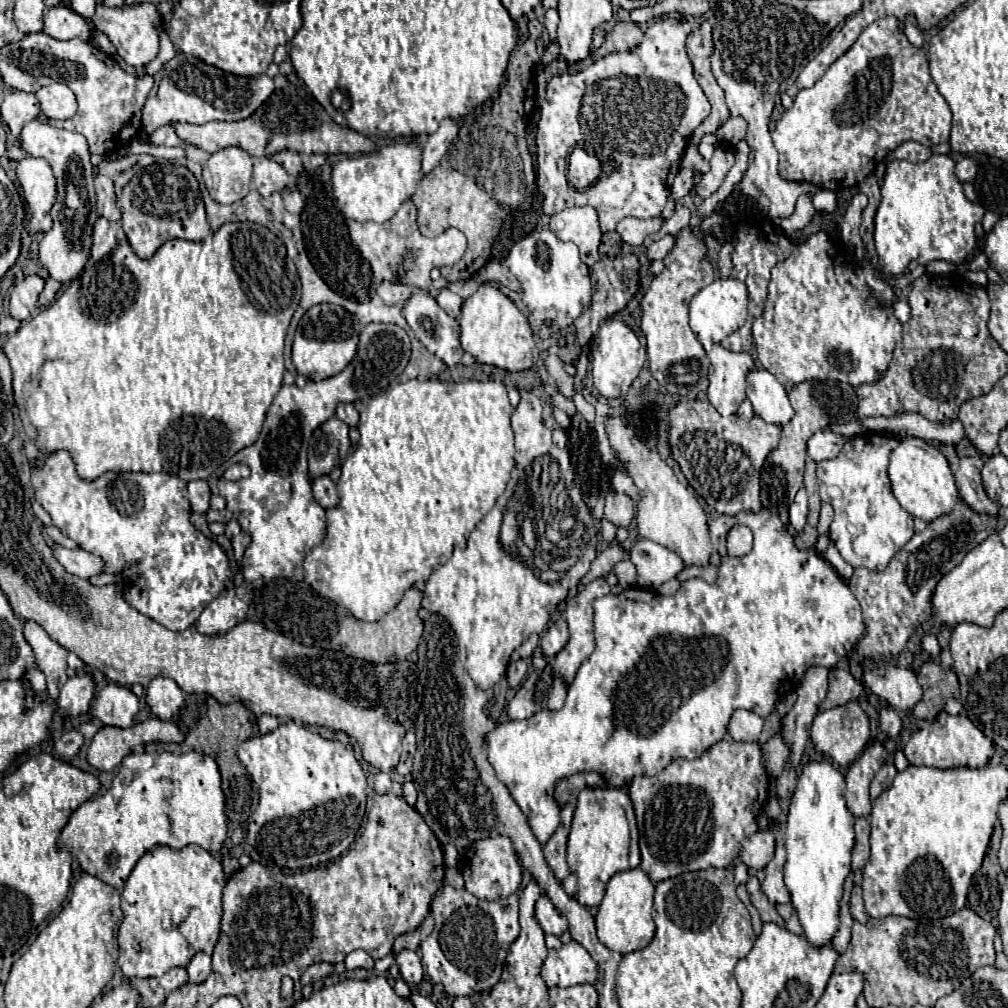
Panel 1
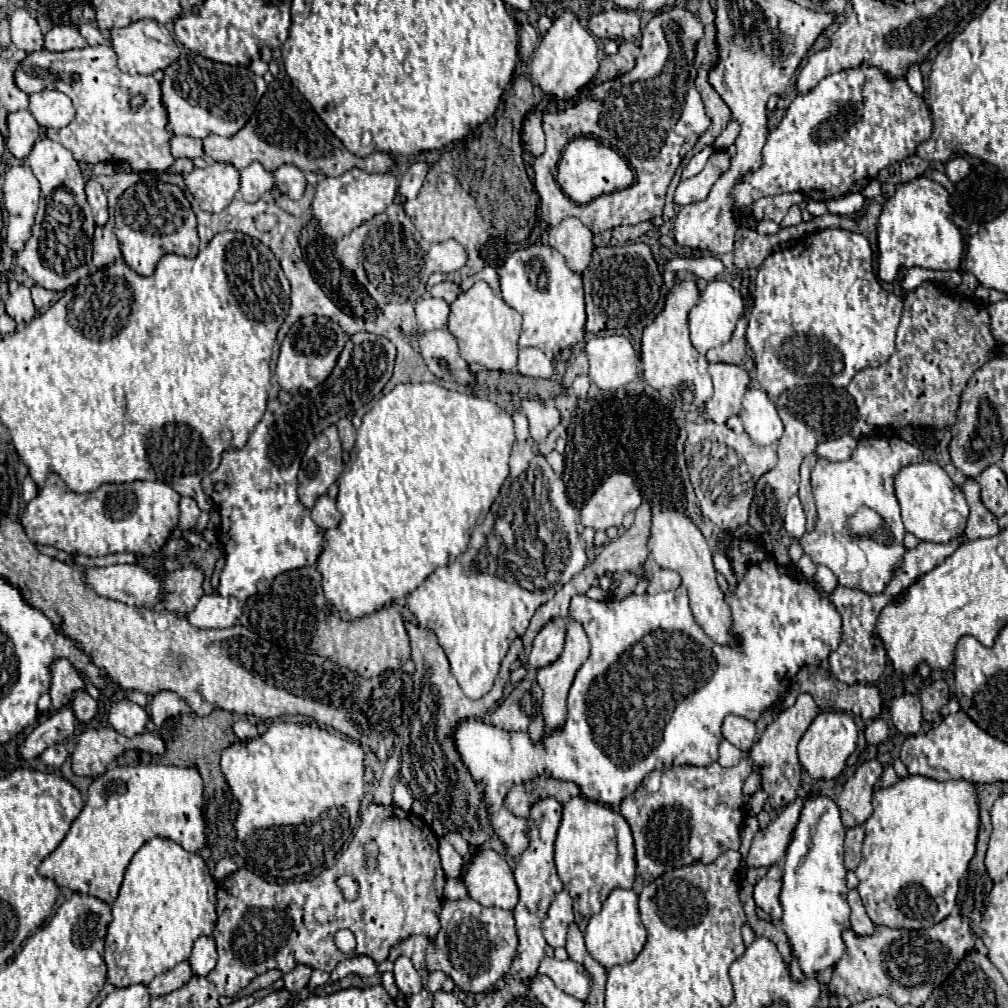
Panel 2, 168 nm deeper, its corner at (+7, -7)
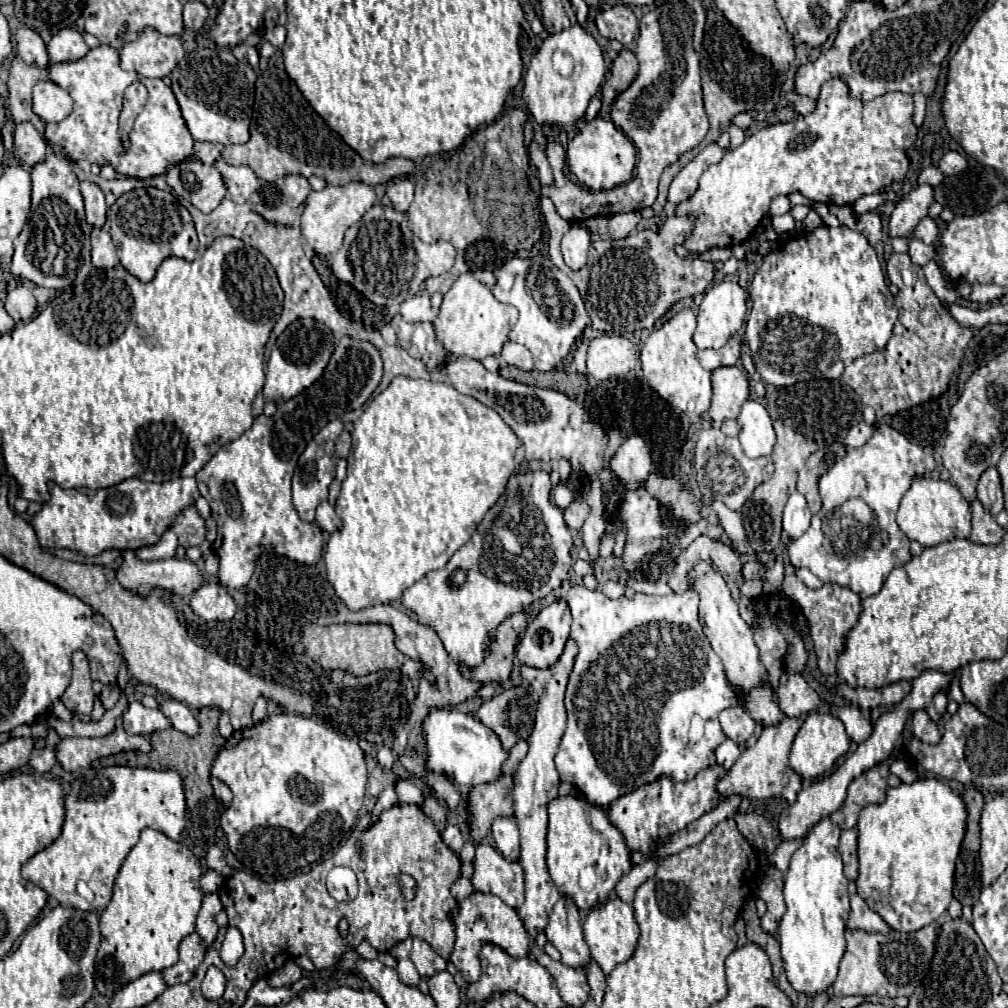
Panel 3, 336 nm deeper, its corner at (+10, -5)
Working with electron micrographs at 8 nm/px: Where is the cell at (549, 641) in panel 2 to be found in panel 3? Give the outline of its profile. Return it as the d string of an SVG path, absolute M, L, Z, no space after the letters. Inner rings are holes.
M557 599L543 607L527 625L519 645L517 657L523 665L547 669L557 663L569 637L571 613L565 599Z

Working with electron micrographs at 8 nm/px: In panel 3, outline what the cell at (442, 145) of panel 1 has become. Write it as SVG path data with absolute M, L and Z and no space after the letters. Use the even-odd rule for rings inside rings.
M397 179L387 185L387 197L395 211L405 213L413 201L413 183L409 179Z

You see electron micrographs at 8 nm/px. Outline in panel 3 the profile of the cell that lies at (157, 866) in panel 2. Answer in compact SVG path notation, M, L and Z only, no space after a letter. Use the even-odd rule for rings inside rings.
M143 829L139 843L129 851L125 857L119 875L113 885L113 897L107 909L99 917L99 929L101 929L101 945L97 949L95 957L95 989L103 997L113 997L119 989L125 987L125 983L135 981L137 977L149 973L149 971L161 971L177 963L177 947L189 931L195 931L195 919L201 909L203 891L199 889L201 879L201 865L193 851L173 839L169 839L165 833L155 829Z

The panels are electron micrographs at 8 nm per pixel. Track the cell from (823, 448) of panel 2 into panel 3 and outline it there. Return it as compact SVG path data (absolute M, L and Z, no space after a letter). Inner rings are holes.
M861 421L861 423L857 423L855 427L851 427L851 431L847 433L847 437L845 437L843 443L845 443L847 447L861 447L861 445L865 445L865 443L873 437L875 429L877 429L877 423L869 425L869 423Z

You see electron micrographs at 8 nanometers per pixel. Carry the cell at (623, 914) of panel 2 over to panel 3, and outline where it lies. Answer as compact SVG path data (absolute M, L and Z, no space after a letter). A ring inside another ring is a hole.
M613 899L603 909L593 909L583 923L583 937L591 949L593 961L597 961L599 967L603 969L603 973L609 975L613 971L613 967L619 963L625 963L637 947L639 927L633 917L633 907L623 903L621 899Z

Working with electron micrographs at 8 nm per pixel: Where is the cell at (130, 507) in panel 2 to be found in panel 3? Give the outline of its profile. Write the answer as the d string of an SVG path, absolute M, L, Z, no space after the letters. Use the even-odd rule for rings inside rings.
M179 477L165 483L145 483L127 479L107 489L61 489L49 483L51 499L33 517L31 525L37 531L39 543L49 549L73 549L83 555L99 555L105 549L137 551L155 545L171 527L173 519L199 497L195 477Z

